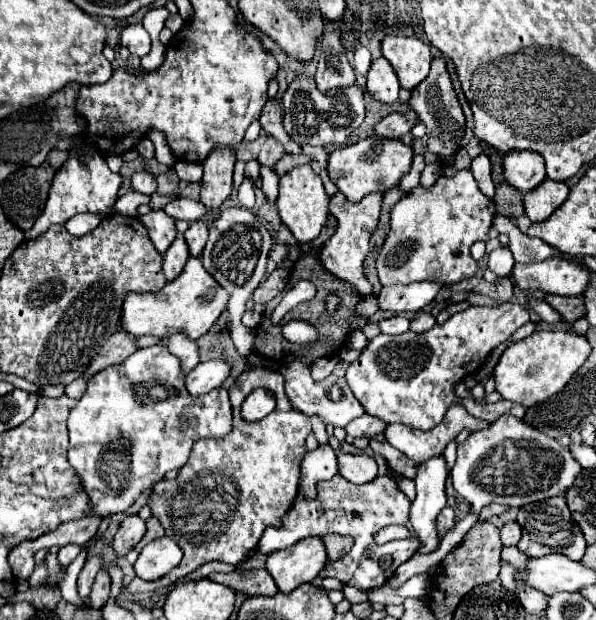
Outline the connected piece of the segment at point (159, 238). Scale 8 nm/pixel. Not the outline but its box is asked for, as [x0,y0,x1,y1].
[140,210,178,254]

